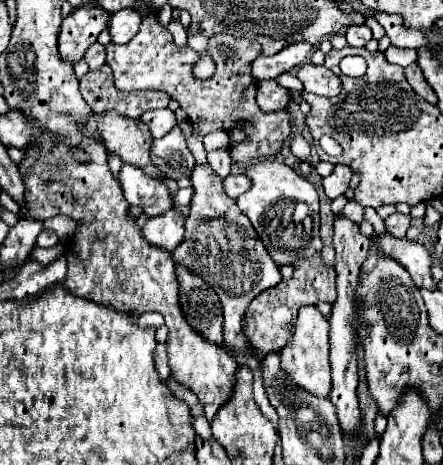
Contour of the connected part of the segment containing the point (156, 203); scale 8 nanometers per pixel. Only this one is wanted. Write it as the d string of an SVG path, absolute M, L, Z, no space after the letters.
M122 165L120 169L120 187L130 205L142 205L144 211L154 217L172 207L170 193L164 183L148 177L138 165Z

